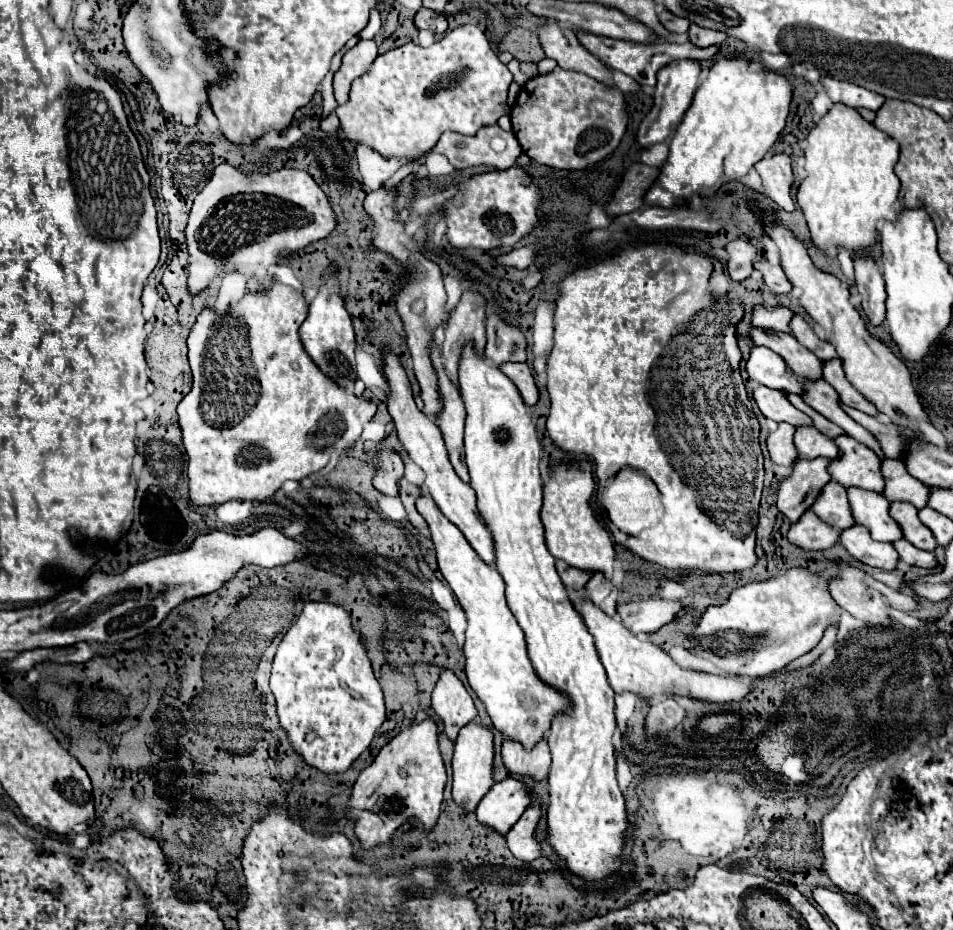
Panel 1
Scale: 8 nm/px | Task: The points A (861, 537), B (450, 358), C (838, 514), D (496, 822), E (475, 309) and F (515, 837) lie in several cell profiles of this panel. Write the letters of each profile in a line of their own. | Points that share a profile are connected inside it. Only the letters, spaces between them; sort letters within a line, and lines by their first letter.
A
B E
C
D
F

